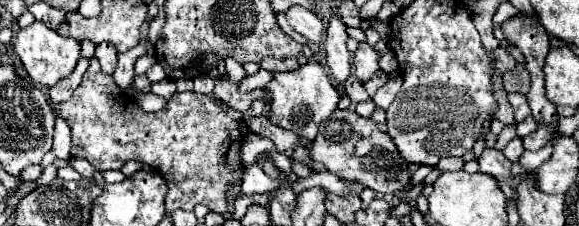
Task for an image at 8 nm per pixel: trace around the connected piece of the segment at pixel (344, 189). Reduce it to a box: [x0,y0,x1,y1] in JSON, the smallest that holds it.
[293,170,363,194]

